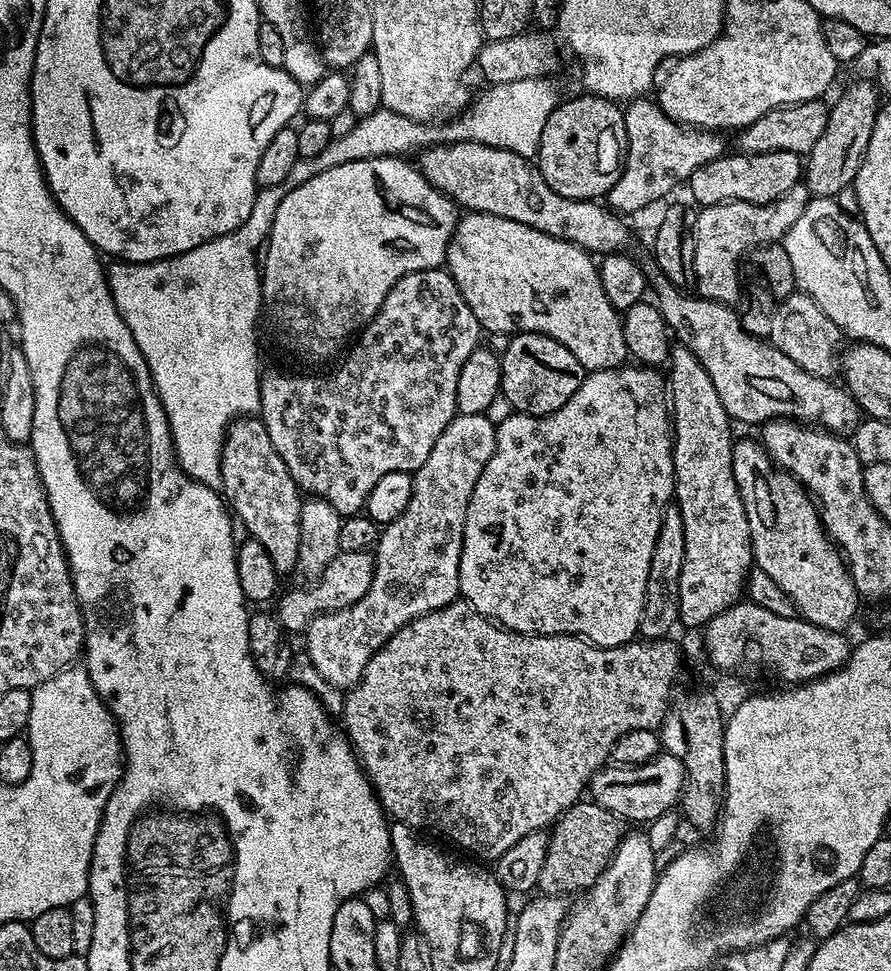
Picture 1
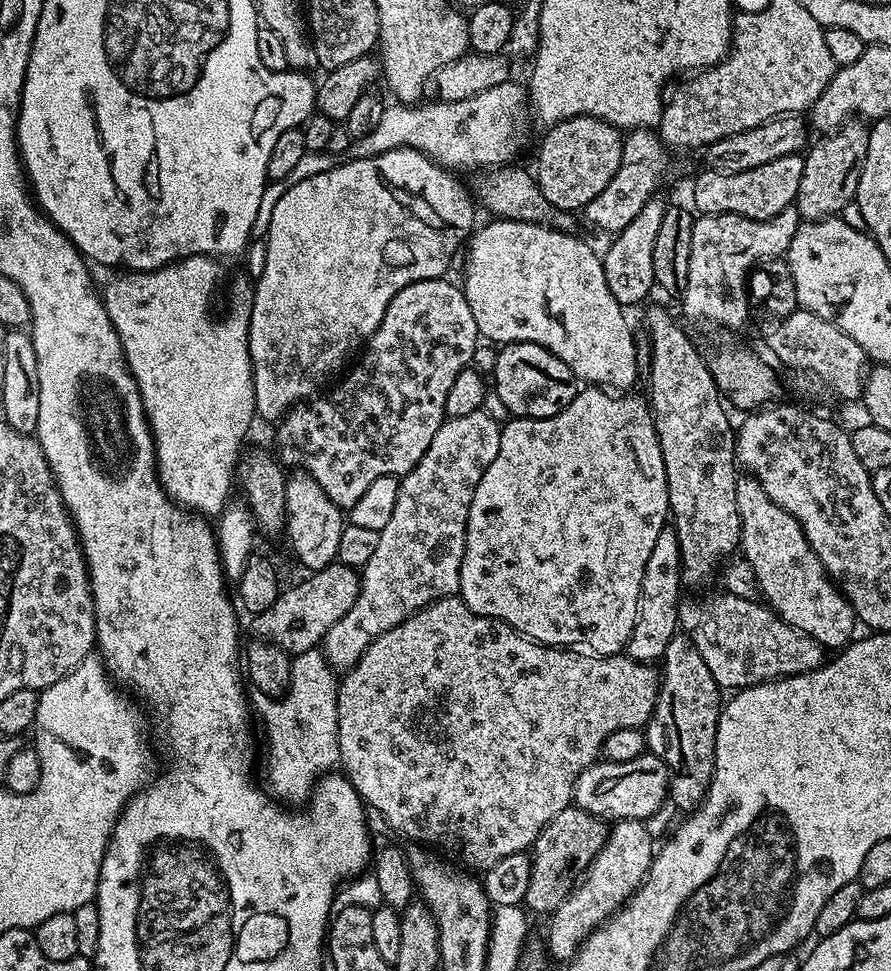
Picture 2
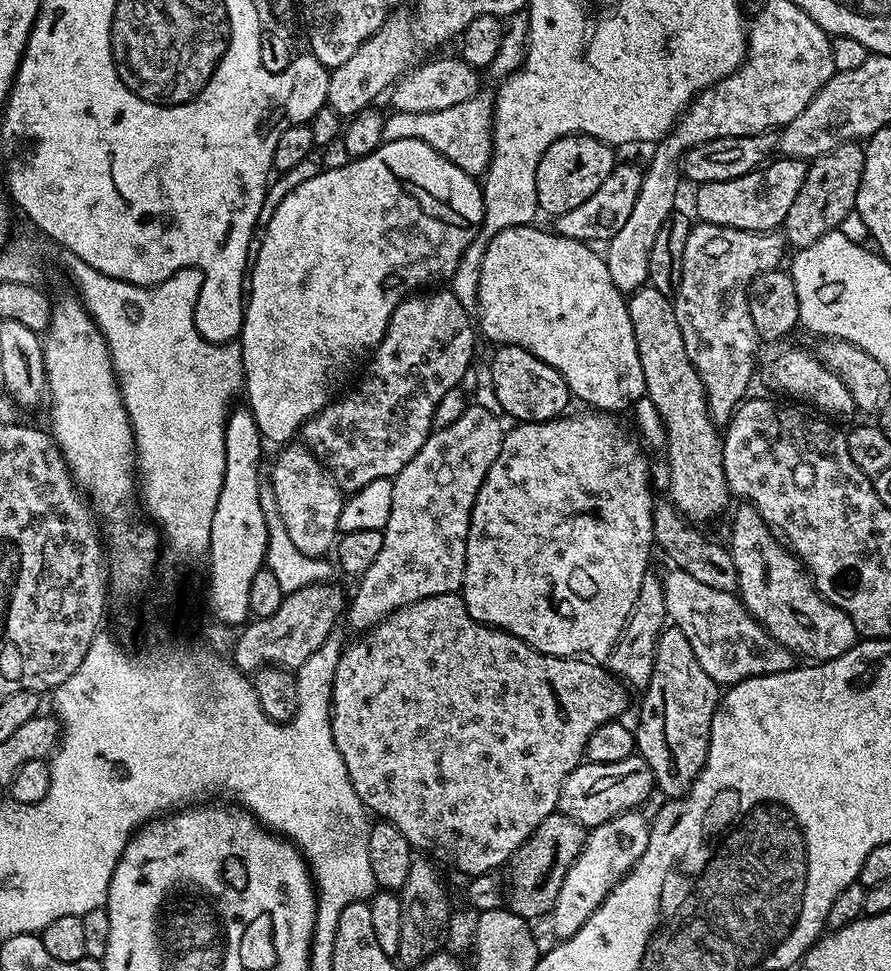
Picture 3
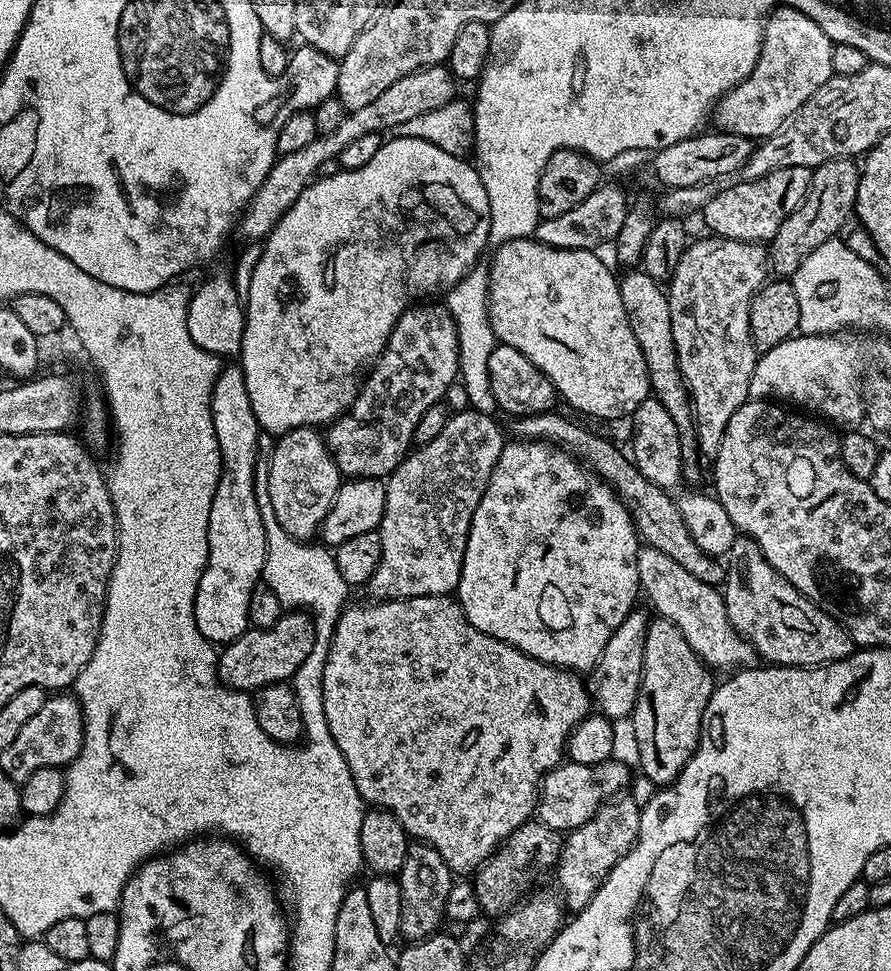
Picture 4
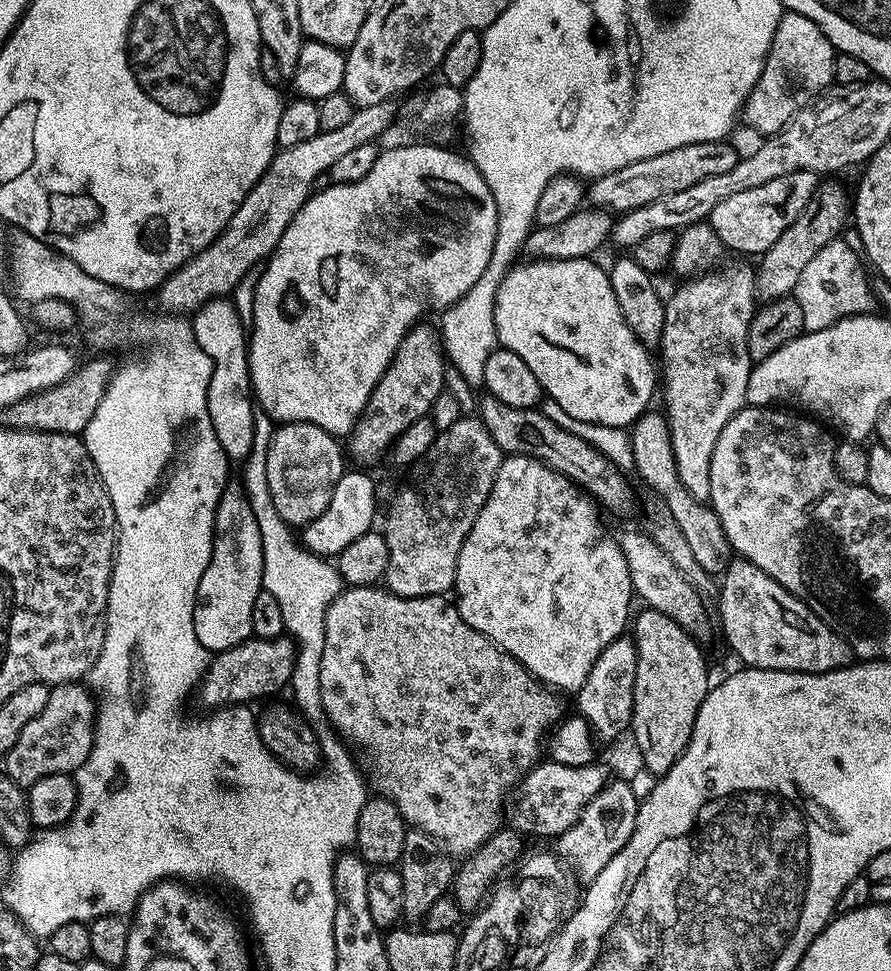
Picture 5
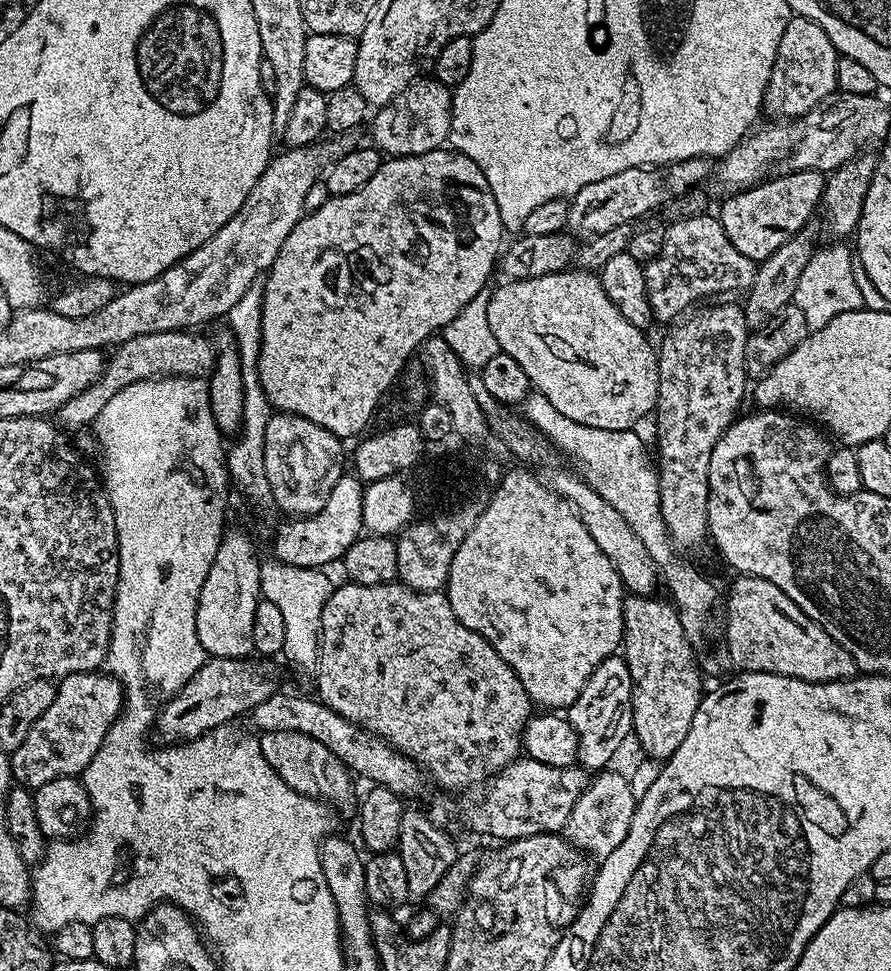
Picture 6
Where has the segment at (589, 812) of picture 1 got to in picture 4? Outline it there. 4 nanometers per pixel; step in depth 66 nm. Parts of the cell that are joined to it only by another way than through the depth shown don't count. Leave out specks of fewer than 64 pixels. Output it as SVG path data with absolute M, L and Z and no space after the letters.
M529 822L514 830L514 834L507 836L492 857L474 873L475 898L479 907L485 913L511 912L537 887L536 879L539 876L546 875L548 871L549 875L559 865L561 847L561 833L545 824Z

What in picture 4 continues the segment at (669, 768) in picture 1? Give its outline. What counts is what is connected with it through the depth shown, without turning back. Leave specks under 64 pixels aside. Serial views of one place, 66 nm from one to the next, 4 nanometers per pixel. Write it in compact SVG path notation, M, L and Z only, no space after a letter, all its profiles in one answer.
M619 758L604 760L601 764L574 764L571 762L561 762L556 768L544 774L540 781L540 794L536 805L535 815L539 823L550 826L555 832L567 834L572 829L582 826L595 814L602 805L609 800L621 795L628 784L628 768Z

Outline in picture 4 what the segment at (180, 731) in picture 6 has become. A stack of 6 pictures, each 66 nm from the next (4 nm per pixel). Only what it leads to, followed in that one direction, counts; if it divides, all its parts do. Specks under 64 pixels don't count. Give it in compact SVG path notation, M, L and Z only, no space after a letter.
M288 610L269 628L249 627L236 640L223 645L216 662L220 683L239 692L255 693L268 684L291 681L315 642L313 617L304 610Z

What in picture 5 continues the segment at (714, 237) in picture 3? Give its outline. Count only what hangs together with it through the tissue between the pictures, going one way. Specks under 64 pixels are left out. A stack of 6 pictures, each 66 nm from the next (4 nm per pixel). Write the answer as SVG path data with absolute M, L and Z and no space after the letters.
M732 264L729 268L708 270L685 279L681 283L684 285L672 297L667 297L664 306L664 325L658 345L658 360L662 365L662 396L664 392L662 408L672 435L678 478L694 498L703 502L708 500L710 494L710 458L714 454L718 434L722 434L726 422L730 422L730 418L734 418L734 414L741 412L748 404L746 382L750 382L754 363L748 353L748 327L752 313L758 307L756 274L753 265L748 264Z

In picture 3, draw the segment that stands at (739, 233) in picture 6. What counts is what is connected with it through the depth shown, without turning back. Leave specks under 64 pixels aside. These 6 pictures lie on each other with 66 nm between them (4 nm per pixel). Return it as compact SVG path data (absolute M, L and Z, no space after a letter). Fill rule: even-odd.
M779 158L756 168L742 178L730 178L722 182L706 182L696 191L696 212L705 224L730 226L751 232L770 232L783 225L802 182L806 182L808 164L803 159ZM776 160L776 161L775 161Z

